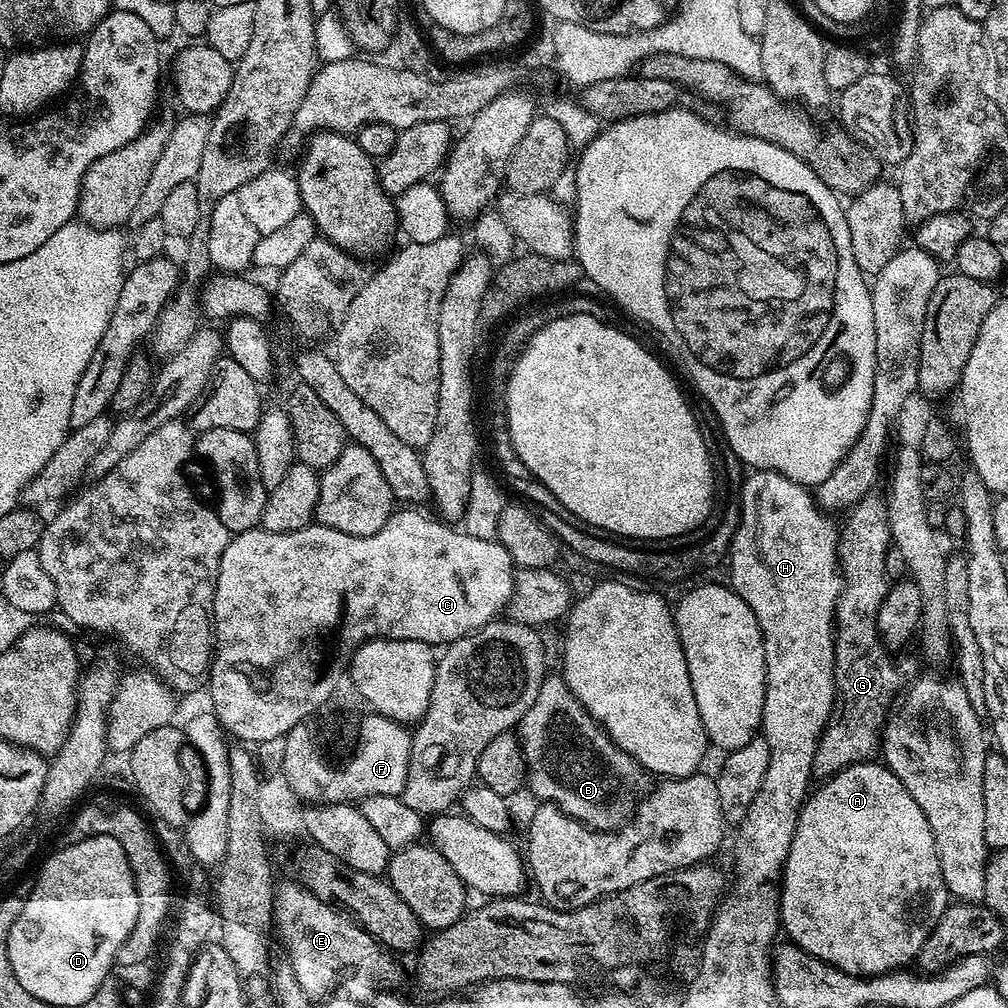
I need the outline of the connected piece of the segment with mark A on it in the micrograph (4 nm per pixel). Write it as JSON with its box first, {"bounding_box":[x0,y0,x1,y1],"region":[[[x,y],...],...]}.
{"bounding_box":[780,762,950,976],"region":[[[865,762],[863,764],[851,764],[849,768],[842,768],[834,776],[829,776],[823,781],[824,784],[820,789],[813,791],[811,795],[805,799],[804,807],[800,810],[798,818],[798,826],[794,830],[794,842],[790,846],[790,854],[784,860],[784,870],[782,873],[782,883],[780,885],[780,923],[782,932],[791,943],[798,945],[802,950],[806,950],[810,954],[814,954],[819,960],[826,961],[827,964],[834,965],[838,970],[842,970],[851,976],[881,976],[883,972],[894,972],[903,969],[905,966],[911,965],[916,959],[916,955],[922,950],[922,946],[926,942],[926,938],[934,930],[934,926],[938,926],[938,922],[942,918],[942,914],[948,909],[950,897],[948,887],[942,878],[942,866],[938,862],[938,850],[934,846],[934,834],[930,830],[930,822],[926,822],[926,814],[922,814],[922,810],[918,806],[918,802],[914,802],[914,798],[910,798],[910,794],[906,790],[906,786],[902,786],[902,782],[891,772],[888,767],[880,762]]]}

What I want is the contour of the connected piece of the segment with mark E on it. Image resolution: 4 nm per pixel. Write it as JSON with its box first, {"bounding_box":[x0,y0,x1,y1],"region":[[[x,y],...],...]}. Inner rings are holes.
{"bounding_box":[274,882,400,1002],"region":[[[289,882],[275,889],[274,928],[277,933],[280,931],[280,940],[288,951],[286,963],[294,970],[298,986],[302,986],[313,1002],[333,995],[343,980],[352,980],[346,994],[361,1002],[371,1001],[381,990],[397,987],[400,964],[396,960],[399,959],[355,920],[322,902],[298,883]]]}

